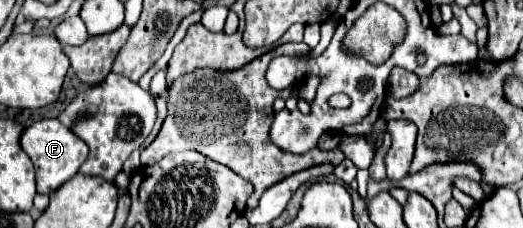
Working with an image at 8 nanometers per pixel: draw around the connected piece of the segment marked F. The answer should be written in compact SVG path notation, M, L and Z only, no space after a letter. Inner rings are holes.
M41 119L31 127L27 127L21 135L21 147L35 165L37 193L45 193L45 195L53 193L57 187L69 181L79 171L79 167L83 165L89 153L87 145L73 131L67 131L67 127L59 123L59 119Z

